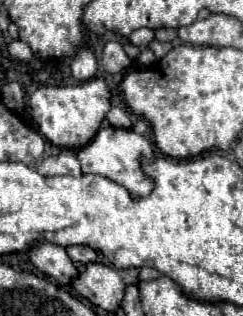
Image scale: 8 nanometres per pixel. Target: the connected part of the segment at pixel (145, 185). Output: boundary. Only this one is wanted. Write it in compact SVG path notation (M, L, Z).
M114 126L100 128L96 138L78 150L78 160L82 166L82 174L100 174L104 178L110 178L112 182L124 186L134 200L144 198L154 190L154 180L144 172L144 162L154 160L154 148L144 136L132 130Z

